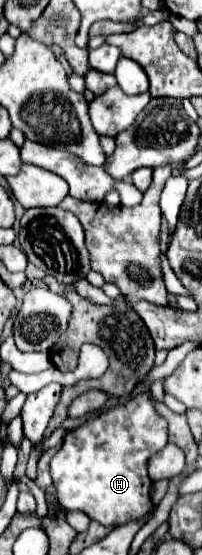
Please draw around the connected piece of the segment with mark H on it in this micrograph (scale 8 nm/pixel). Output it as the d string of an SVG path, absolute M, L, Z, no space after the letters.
M147 394L121 404L65 436L49 470L59 492L59 504L81 510L103 526L121 526L153 510L147 462L167 444L167 420L161 418Z

